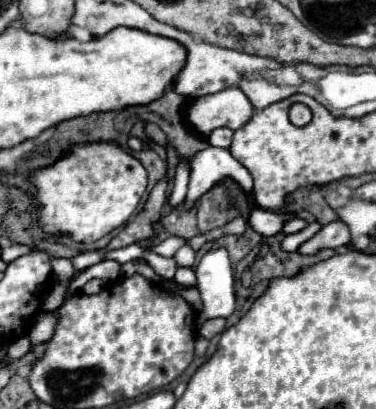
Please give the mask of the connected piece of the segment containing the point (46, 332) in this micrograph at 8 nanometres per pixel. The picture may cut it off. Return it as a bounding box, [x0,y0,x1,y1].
[29,313,55,345]

